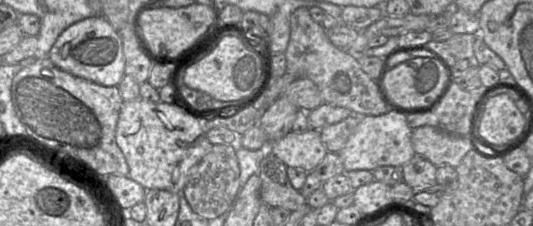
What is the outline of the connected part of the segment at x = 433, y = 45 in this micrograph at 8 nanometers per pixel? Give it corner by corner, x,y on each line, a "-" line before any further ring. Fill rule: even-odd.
453,34
443,42
427,42
421,50
434,52
431,57
438,59
446,68
453,67
459,60
473,59
476,38
477,34

